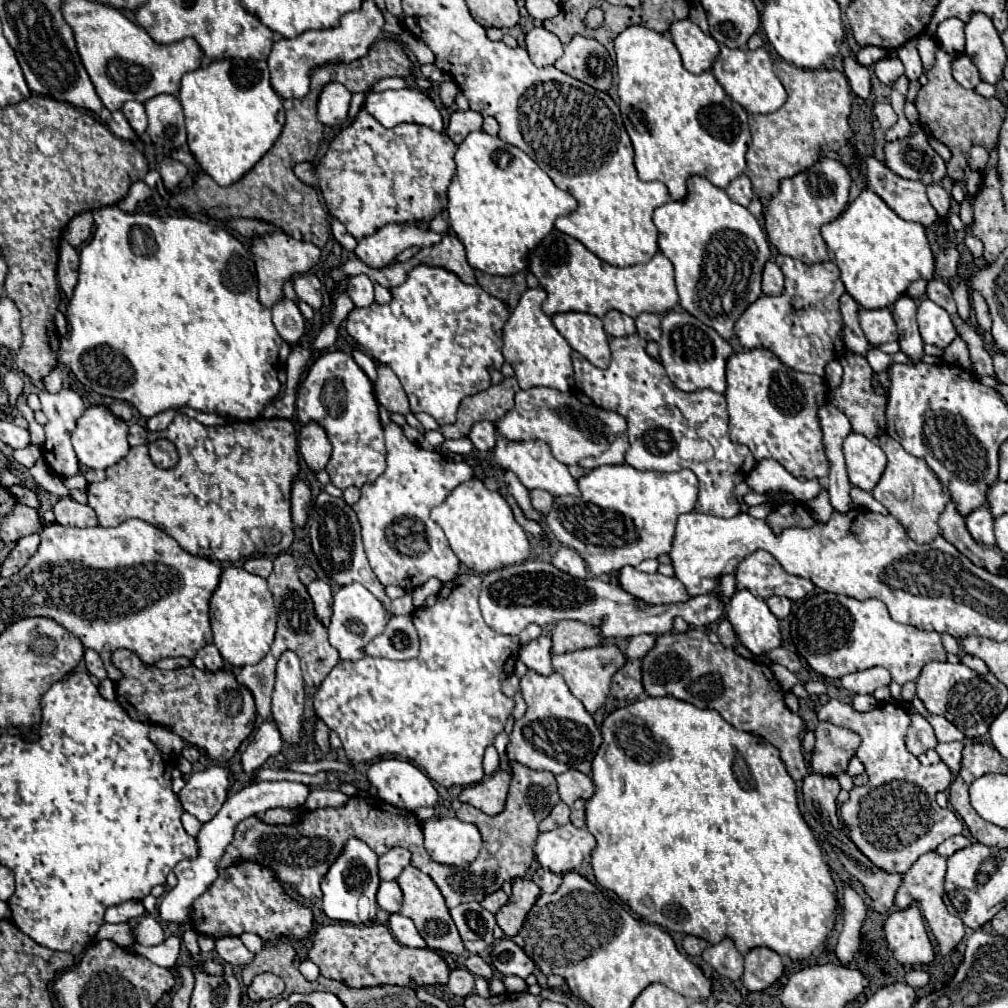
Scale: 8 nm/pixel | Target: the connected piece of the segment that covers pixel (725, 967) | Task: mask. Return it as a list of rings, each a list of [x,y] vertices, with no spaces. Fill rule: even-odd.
[[[725,938],[719,944],[709,946],[701,956],[719,974],[723,974],[731,980],[737,980],[743,974],[743,954],[735,948],[735,942],[731,938]]]

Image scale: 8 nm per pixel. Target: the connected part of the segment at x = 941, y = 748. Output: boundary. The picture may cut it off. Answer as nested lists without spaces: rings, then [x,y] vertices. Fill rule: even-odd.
[[[945,742],[945,744],[937,744],[937,754],[941,756],[941,760],[951,768],[953,774],[959,772],[959,764],[961,764],[961,750],[963,750],[963,742]]]

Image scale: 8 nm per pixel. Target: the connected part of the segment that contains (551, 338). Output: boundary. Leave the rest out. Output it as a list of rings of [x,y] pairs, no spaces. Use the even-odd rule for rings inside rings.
[[[541,286],[523,292],[517,308],[503,326],[503,358],[515,370],[515,378],[523,390],[533,386],[547,386],[559,392],[569,392],[573,388],[571,346],[553,326],[551,318],[541,310],[545,298],[547,292]]]

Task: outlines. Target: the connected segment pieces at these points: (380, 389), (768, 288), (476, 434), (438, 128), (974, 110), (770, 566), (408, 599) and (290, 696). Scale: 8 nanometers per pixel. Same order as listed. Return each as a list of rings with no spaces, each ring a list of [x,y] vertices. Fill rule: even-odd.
[[[385,364],[377,366],[377,382],[375,382],[375,390],[377,390],[377,402],[387,410],[387,412],[395,412],[395,414],[409,414],[411,406],[407,400],[407,394],[399,382],[399,378],[393,374],[393,370]]]
[[[767,262],[763,270],[763,294],[777,296],[783,290],[783,272],[775,262]]]
[[[477,422],[469,434],[477,450],[491,450],[497,442],[497,424],[495,422]]]
[[[419,88],[385,90],[379,94],[369,92],[365,98],[365,110],[387,128],[401,122],[413,122],[429,126],[435,132],[445,132],[439,108],[435,106],[433,98]]]
[[[937,48],[935,64],[927,70],[927,84],[921,86],[915,106],[919,112],[919,126],[951,150],[951,160],[947,162],[947,176],[951,182],[961,182],[965,170],[969,168],[969,150],[973,146],[983,146],[993,152],[999,140],[999,128],[1005,118],[1005,106],[999,98],[983,98],[975,90],[965,90],[951,76],[951,56]]]
[[[763,550],[753,552],[745,560],[739,562],[735,570],[737,588],[735,590],[749,590],[757,598],[771,598],[771,596],[787,596],[789,600],[799,600],[807,596],[815,586],[781,570],[781,564]]]
[[[407,592],[407,594],[403,594],[401,598],[395,598],[389,606],[387,606],[391,612],[395,612],[395,614],[411,614],[415,608],[413,608],[413,594],[411,592]]]
[[[283,652],[277,662],[277,682],[273,692],[273,718],[283,742],[297,746],[303,738],[303,704],[305,690],[299,668],[299,658],[293,652]]]

